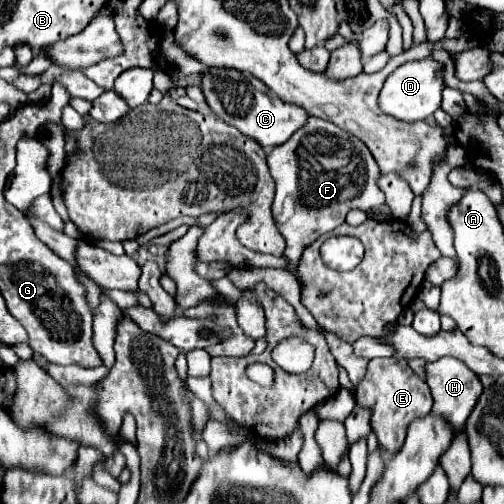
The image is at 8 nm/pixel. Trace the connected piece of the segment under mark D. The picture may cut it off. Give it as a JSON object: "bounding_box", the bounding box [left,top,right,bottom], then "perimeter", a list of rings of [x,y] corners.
{"bounding_box":[378,58,444,124],"perimeter":[[[432,58],[412,60],[412,62],[406,62],[406,64],[398,66],[386,78],[386,82],[384,82],[382,90],[380,90],[380,96],[378,96],[378,104],[380,104],[382,112],[388,112],[396,120],[412,124],[412,122],[426,120],[428,116],[432,116],[432,112],[440,106],[442,90],[444,90],[442,66],[438,62],[434,62]]]}

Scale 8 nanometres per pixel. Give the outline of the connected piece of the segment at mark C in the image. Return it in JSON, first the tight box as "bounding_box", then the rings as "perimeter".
{"bounding_box":[200,68,308,148],"perimeter":[[[234,68],[206,70],[202,74],[200,88],[206,98],[206,104],[220,120],[238,128],[242,134],[254,138],[264,148],[274,148],[278,144],[284,144],[308,120],[308,114],[302,108],[294,104],[286,104],[278,96],[266,96],[258,92],[250,84],[250,78],[244,72],[238,72]]]}

